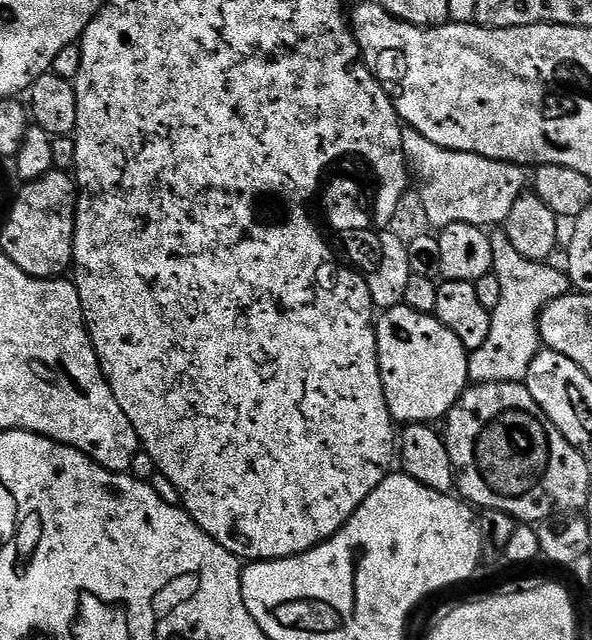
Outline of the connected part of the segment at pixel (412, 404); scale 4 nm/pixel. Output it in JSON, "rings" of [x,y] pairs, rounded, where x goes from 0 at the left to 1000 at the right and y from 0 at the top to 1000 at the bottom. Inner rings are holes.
{"rings":[[[674,477],[654,480],[635,498],[635,553],[639,556],[639,581],[645,597],[645,619],[659,641],[660,655],[674,663],[723,661],[733,655],[752,656],[767,638],[767,628],[787,609],[792,594],[794,556],[777,528],[753,513],[731,489],[718,492],[699,480]]]}

